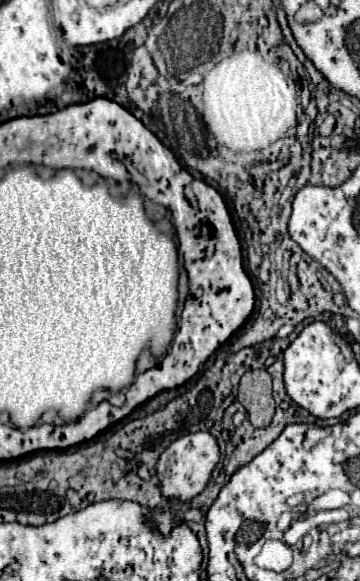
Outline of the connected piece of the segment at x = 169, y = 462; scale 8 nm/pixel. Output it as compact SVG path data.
M202 431L194 435L182 435L176 441L168 445L168 449L160 455L158 461L158 477L160 477L160 489L164 497L176 497L182 501L190 501L196 497L210 481L210 473L220 461L220 447L212 433Z

